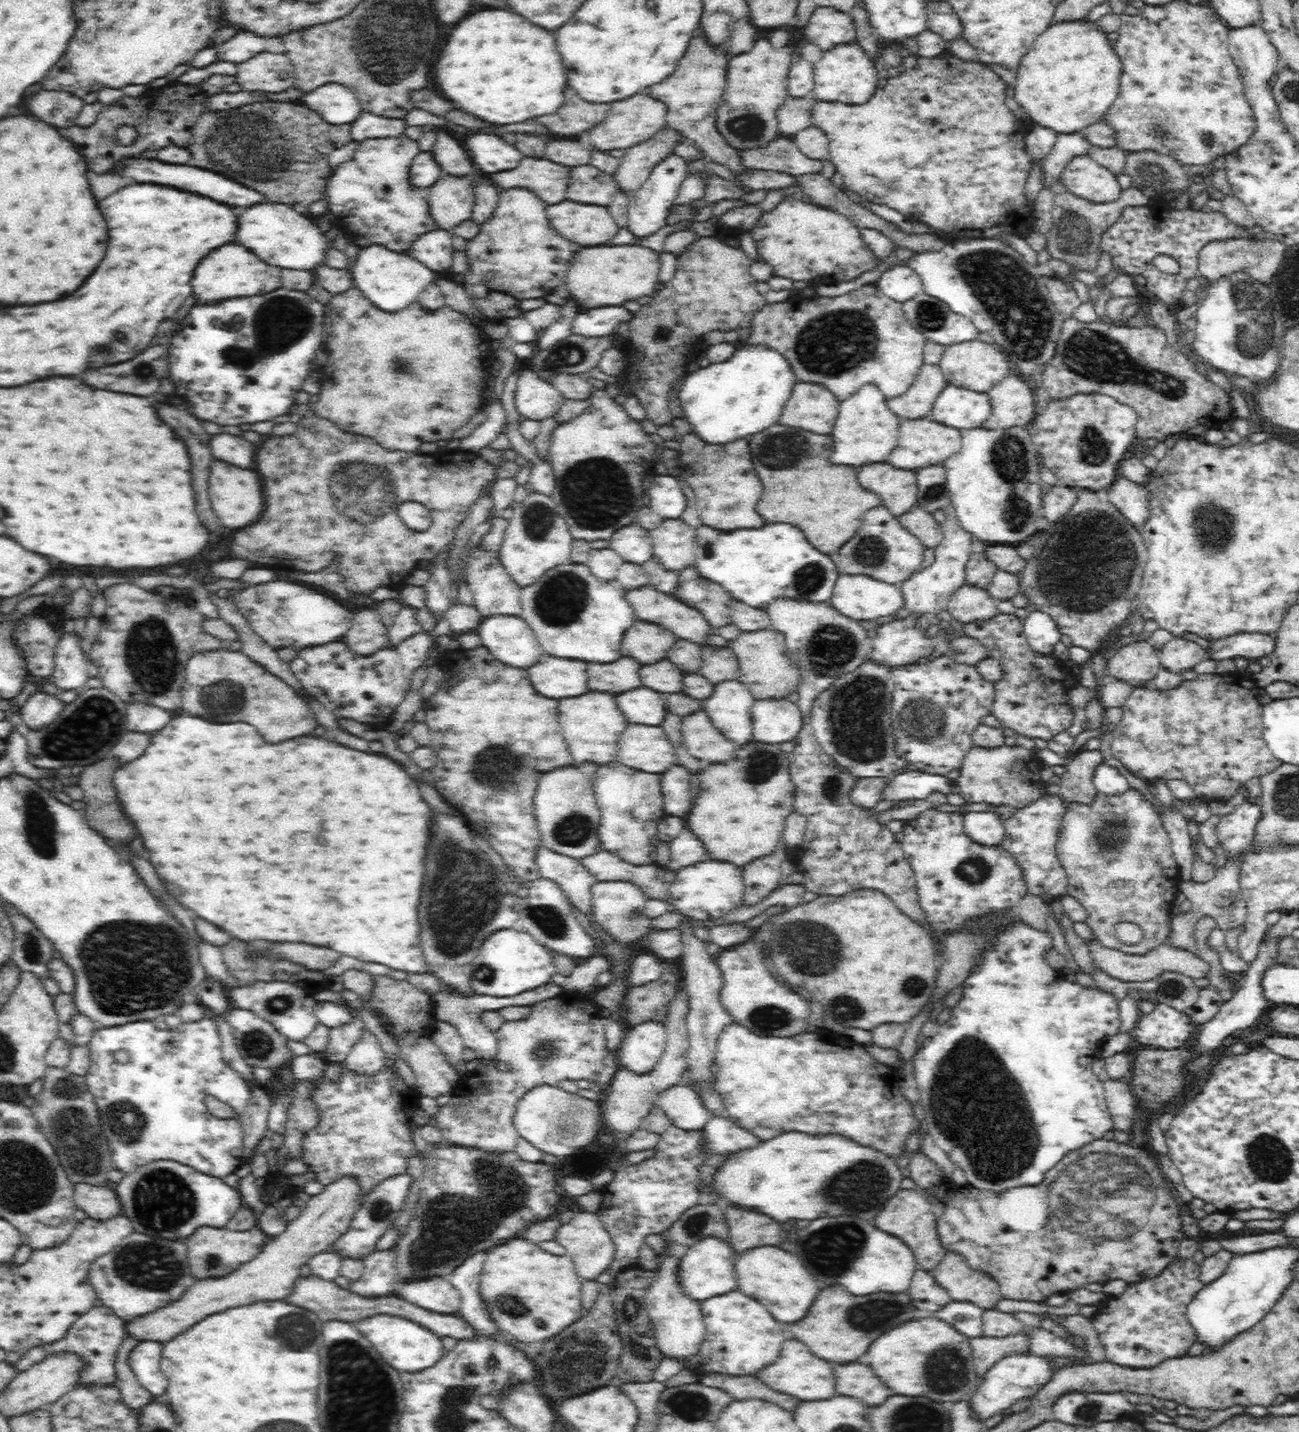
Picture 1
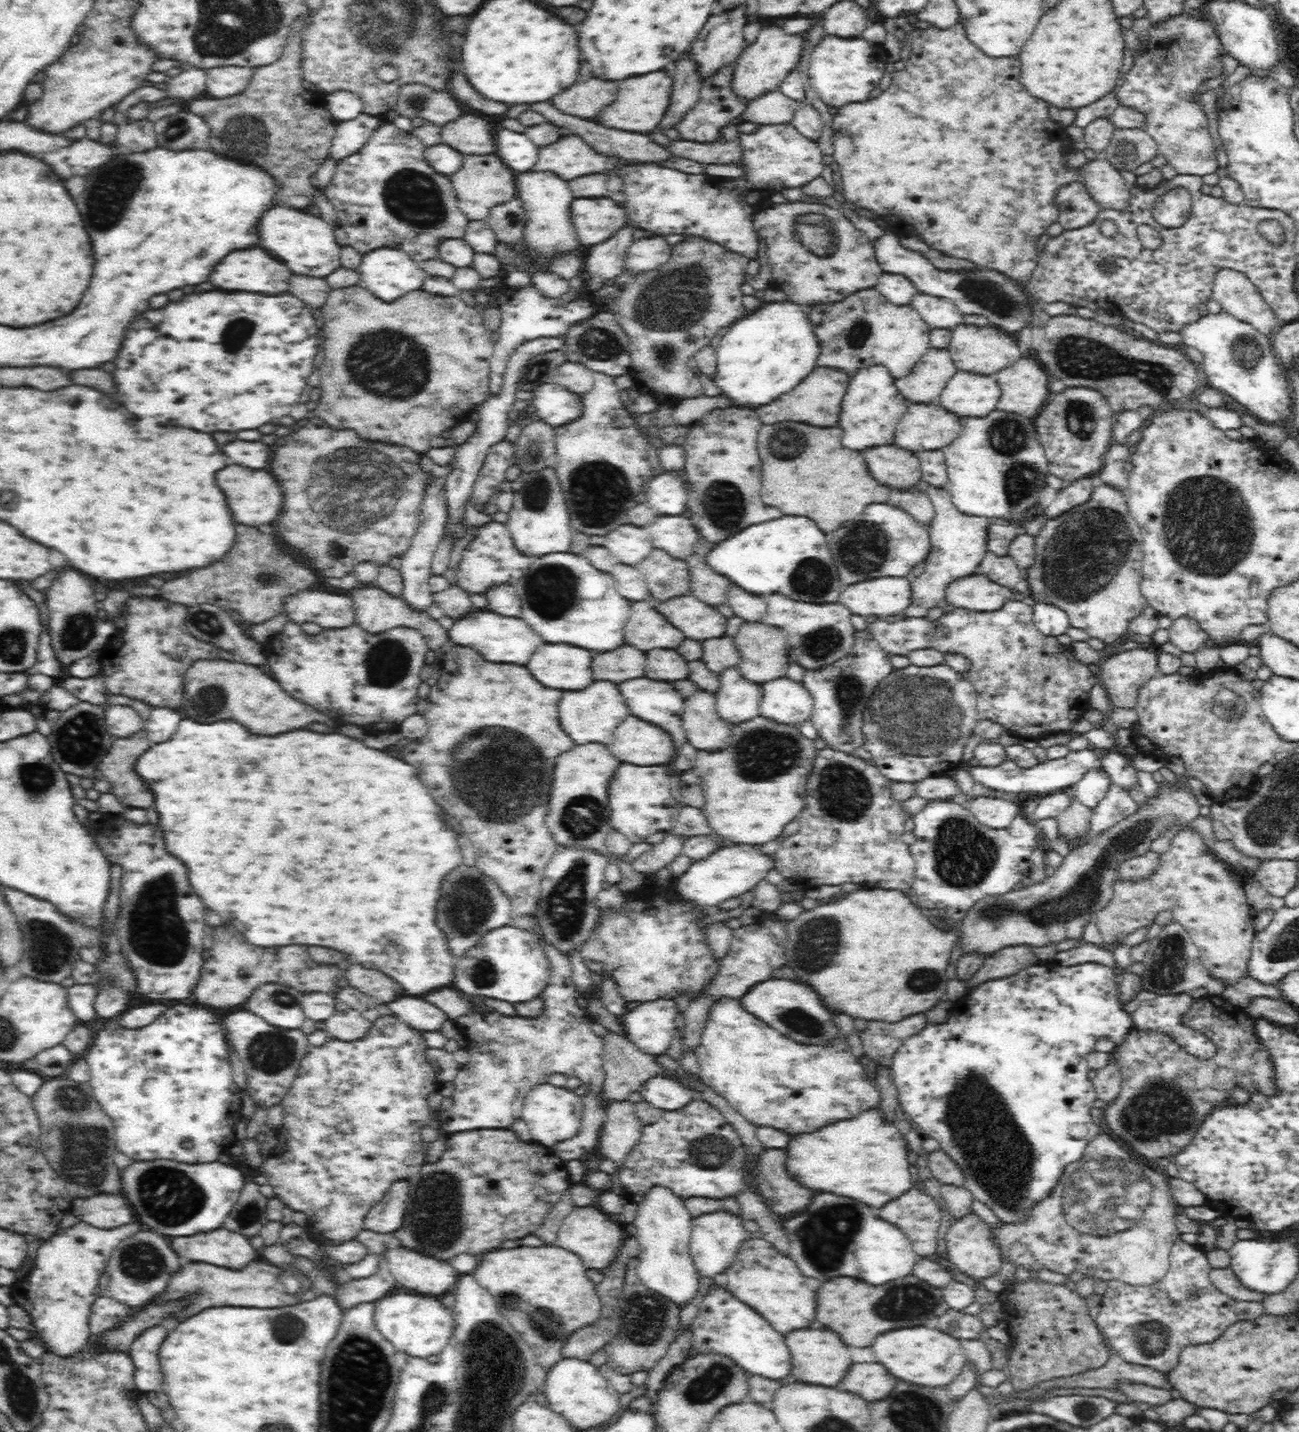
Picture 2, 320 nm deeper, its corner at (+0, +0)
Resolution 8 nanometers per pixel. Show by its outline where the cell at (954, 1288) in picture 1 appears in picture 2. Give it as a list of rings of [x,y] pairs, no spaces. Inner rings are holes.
[[[975,1214],[962,1217],[947,1230],[945,1234],[948,1264],[955,1272],[965,1274],[974,1280],[990,1278],[1000,1270],[1002,1257],[998,1248],[990,1244],[990,1231],[986,1228],[986,1223]]]

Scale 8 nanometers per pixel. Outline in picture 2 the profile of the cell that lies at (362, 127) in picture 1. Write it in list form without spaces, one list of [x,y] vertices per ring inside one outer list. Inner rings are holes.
[[[365,113],[354,120],[341,121],[335,131],[334,142],[331,142],[330,156],[338,161],[356,152],[380,126],[380,118]]]

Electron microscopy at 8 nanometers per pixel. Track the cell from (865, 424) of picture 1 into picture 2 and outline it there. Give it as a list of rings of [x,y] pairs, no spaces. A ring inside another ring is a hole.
[[[880,365],[860,370],[850,380],[848,392],[842,400],[842,412],[840,412],[840,422],[838,422],[840,428],[844,430],[842,446],[846,450],[862,452],[866,448],[876,448],[876,446],[884,446],[892,442],[896,434],[896,424],[900,422],[902,414],[910,405],[899,396],[894,382],[890,373]]]

